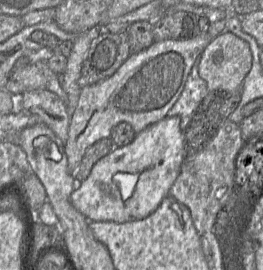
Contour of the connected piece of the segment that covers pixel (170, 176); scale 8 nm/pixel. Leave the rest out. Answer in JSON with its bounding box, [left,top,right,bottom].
[71,116,187,222]

